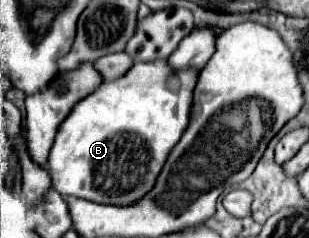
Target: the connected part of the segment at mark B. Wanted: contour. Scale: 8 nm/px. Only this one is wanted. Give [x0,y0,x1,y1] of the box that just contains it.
[49,59,199,207]

